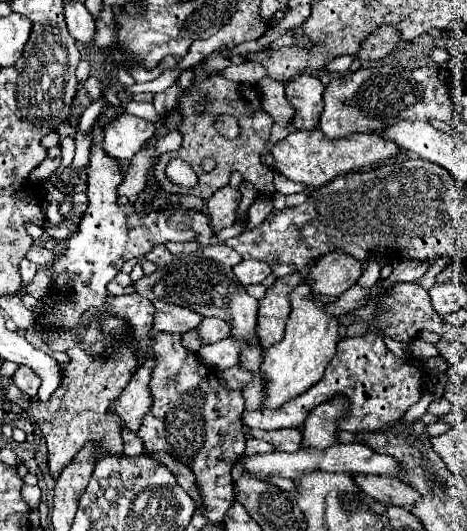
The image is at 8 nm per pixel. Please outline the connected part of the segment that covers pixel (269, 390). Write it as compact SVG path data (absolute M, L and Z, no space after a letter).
M299 284L291 292L291 316L287 320L285 336L281 342L263 350L261 376L265 380L263 386L263 410L279 410L285 402L297 398L307 392L313 384L317 384L335 356L335 346L339 342L339 326L337 320L323 312L323 304L309 300L311 292L307 284Z

